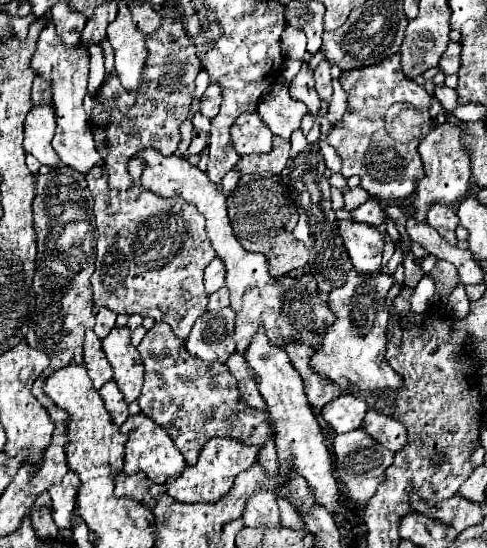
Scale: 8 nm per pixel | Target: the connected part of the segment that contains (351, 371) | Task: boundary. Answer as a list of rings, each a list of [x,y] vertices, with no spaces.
[[[350,270],[346,282],[330,292],[328,306],[334,312],[336,320],[334,324],[326,326],[324,334],[320,336],[320,346],[314,350],[310,364],[320,376],[336,382],[342,388],[342,392],[364,398],[362,394],[380,392],[384,388],[396,390],[402,384],[402,378],[384,360],[386,324],[390,316],[386,306],[386,294],[392,284],[394,278],[384,270],[368,276]]]

